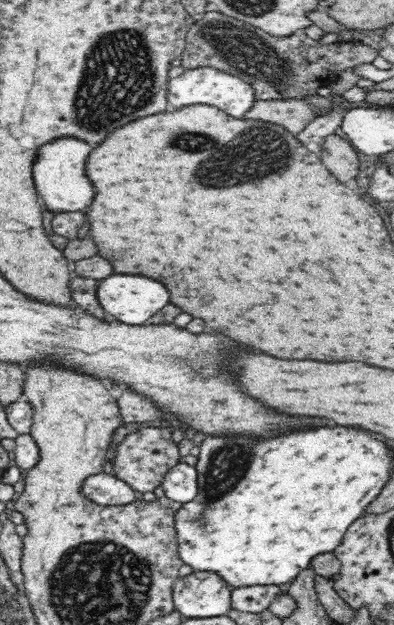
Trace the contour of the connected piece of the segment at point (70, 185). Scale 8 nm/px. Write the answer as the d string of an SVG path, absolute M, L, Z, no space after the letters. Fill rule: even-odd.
M76 136L56 137L38 147L31 173L44 208L55 213L82 210L90 204L94 188L92 182L84 176L84 160L90 150L90 144Z

